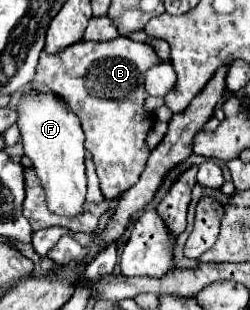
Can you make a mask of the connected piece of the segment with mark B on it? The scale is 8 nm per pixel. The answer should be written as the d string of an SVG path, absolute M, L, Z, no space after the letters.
M117 37L105 43L89 43L89 41L77 41L69 47L65 47L59 53L41 53L39 65L37 65L37 83L49 85L53 93L57 93L73 113L81 119L81 127L85 131L85 149L93 155L93 163L97 167L97 177L101 181L101 191L105 191L107 199L117 197L121 191L127 191L135 185L139 175L145 169L147 157L151 149L147 147L147 135L155 123L153 115L145 109L145 99L149 97L145 91L145 73L151 65L161 63L157 57L153 45L149 43L137 43L129 37Z

